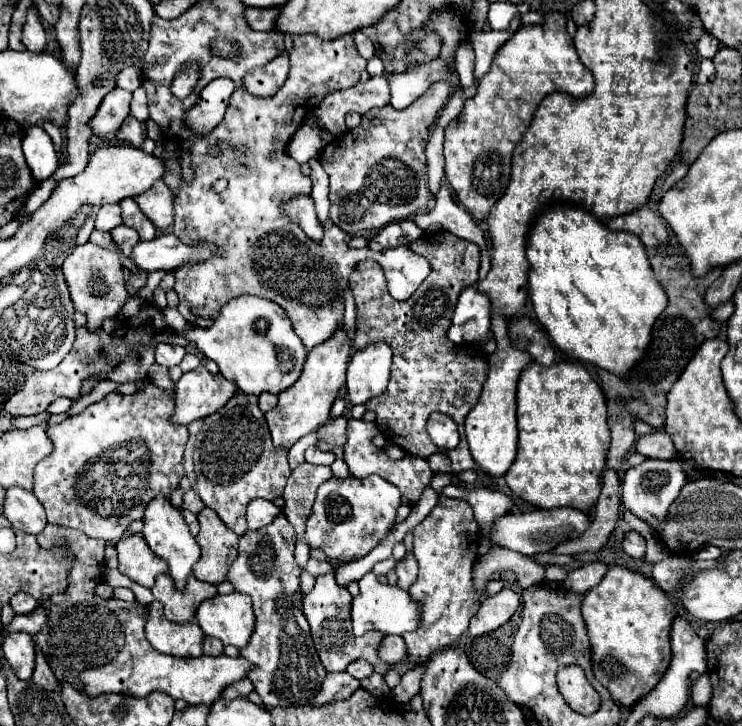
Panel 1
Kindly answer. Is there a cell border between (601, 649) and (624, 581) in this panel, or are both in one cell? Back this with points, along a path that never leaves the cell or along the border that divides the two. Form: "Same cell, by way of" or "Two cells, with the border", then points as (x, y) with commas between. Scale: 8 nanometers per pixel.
Same cell, by way of (607, 643)

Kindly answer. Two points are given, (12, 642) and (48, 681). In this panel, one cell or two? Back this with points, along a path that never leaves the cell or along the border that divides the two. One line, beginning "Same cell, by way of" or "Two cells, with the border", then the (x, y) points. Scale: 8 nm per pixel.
Two cells, with the border (31, 681), (32, 674), (35, 668), (35, 659), (37, 652), (37, 650), (35, 649), (36, 646)

